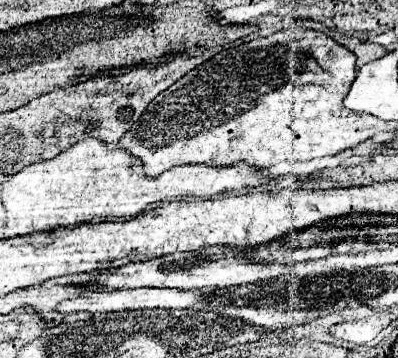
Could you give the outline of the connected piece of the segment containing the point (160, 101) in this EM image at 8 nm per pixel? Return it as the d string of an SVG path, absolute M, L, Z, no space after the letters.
M289 28L289 30L281 30L275 32L273 36L267 38L257 38L253 42L223 50L219 54L215 54L215 58L211 58L209 62L203 62L201 66L193 68L189 74L185 74L181 80L177 80L173 86L169 86L165 92L161 92L149 106L147 110L141 114L141 118L121 136L121 140L117 142L117 148L127 150L131 156L139 158L143 162L143 174L147 178L157 178L161 172L173 168L173 166L183 166L183 164L207 164L207 166L231 166L231 164L239 164L245 162L247 166L253 168L271 168L275 164L281 162L295 162L295 160L311 160L311 158L321 158L321 156L333 156L341 150L353 148L363 140L369 140L371 136L375 136L379 132L379 118L371 116L371 114L359 114L359 112L351 112L343 106L343 98L349 92L351 84L353 84L353 76L355 76L355 54L349 52L347 48L339 46L333 38L329 38L323 32L315 32L315 30L303 30L303 28Z

